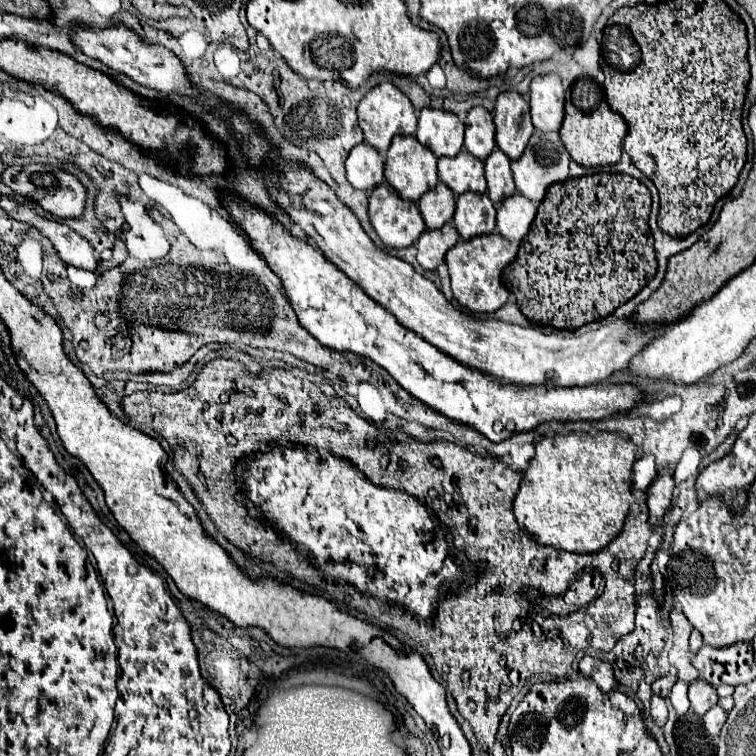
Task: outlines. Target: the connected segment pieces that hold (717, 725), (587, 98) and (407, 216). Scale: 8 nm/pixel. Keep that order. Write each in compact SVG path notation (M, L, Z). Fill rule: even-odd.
M714 705L714 707L704 715L704 729L708 731L710 737L718 737L724 721L726 721L726 711L720 709L718 705Z
M576 81L570 89L566 117L560 129L560 139L570 153L570 157L582 167L600 167L600 165L614 165L622 153L622 141L628 133L628 125L624 123L622 115L612 111L606 103L606 95L602 93L600 85L592 81Z
M382 183L370 193L370 223L388 249L404 249L418 241L426 229L416 203L400 199L398 193Z

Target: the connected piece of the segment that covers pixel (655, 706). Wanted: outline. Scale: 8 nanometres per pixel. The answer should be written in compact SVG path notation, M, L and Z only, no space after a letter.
M658 695L652 697L652 703L650 703L650 717L656 721L658 727L664 727L666 723L666 717L668 717L668 709L666 709L666 701Z

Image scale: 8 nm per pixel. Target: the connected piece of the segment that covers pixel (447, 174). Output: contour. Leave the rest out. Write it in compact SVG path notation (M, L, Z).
M462 149L456 157L438 159L438 177L458 195L468 191L486 193L484 163L466 149Z

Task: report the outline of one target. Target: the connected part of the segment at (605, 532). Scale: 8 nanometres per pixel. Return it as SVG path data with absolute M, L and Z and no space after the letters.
M604 431L604 433L598 433L596 437L592 437L588 433L568 433L568 435L556 435L556 437L542 437L536 443L536 453L530 459L530 465L524 471L524 477L522 477L522 483L520 483L520 491L514 497L514 517L516 517L518 525L524 531L528 531L536 539L536 543L540 543L540 545L548 545L548 547L564 549L564 551L572 551L572 553L582 553L582 555L600 551L620 533L624 517L628 513L628 503L630 503L630 493L632 493L632 465L636 461L636 451L638 451L636 445L620 433L606 433Z

